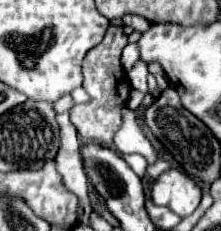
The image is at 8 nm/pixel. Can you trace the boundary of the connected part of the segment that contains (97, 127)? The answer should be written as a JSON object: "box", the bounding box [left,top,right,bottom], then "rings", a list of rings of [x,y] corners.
{"box":[70,26,130,148],"rings":[[[110,26],[104,40],[84,56],[82,88],[90,96],[90,102],[74,104],[74,108],[70,110],[70,120],[76,126],[78,138],[84,144],[96,142],[106,148],[114,146],[114,134],[122,126],[122,108],[126,106],[126,100],[130,98],[130,80],[120,64],[120,54],[126,44],[128,44],[128,36],[122,32],[122,28]]]}

